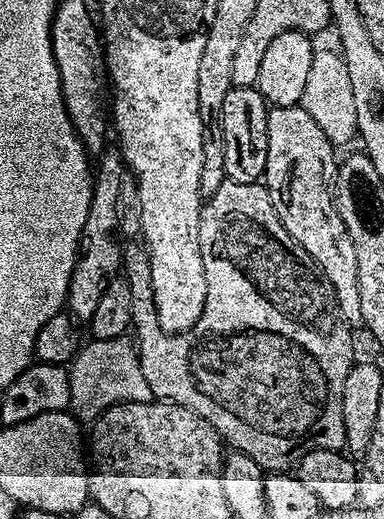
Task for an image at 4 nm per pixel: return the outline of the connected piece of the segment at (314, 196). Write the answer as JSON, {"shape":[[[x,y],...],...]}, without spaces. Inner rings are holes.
{"shape":[[[300,105],[285,109],[269,108],[268,150],[262,184],[268,190],[282,219],[282,227],[290,231],[290,239],[298,243],[314,259],[320,273],[328,281],[336,297],[336,310],[350,327],[362,322],[362,294],[358,291],[358,255],[354,255],[354,239],[342,223],[334,200],[334,182],[338,164],[337,150],[330,139],[322,135],[322,127],[310,119]]]}

